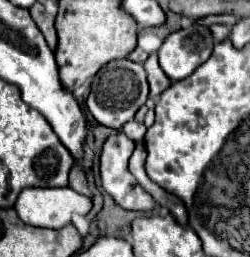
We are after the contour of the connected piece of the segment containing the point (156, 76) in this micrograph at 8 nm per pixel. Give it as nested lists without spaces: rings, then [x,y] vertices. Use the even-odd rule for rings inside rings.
[[[154,54],[144,62],[144,68],[146,68],[146,74],[148,74],[150,94],[152,96],[160,96],[160,92],[164,92],[172,84],[170,78],[162,72],[162,68],[158,66],[158,58]]]

